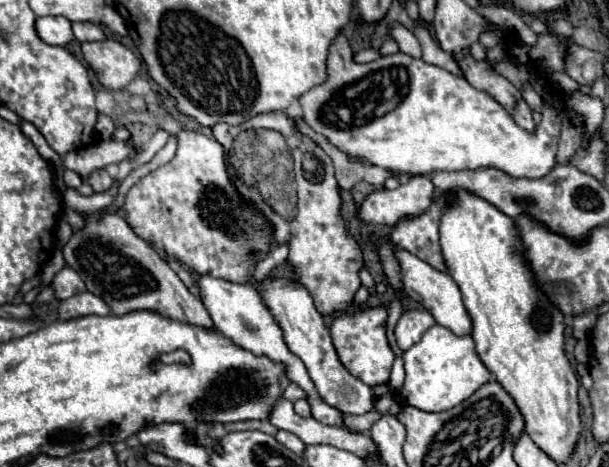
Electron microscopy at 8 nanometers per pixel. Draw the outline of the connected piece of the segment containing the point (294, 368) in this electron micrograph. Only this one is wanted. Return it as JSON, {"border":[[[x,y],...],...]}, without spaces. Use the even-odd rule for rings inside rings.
{"border":[[[203,276],[197,284],[203,294],[201,300],[211,314],[215,328],[219,328],[223,336],[227,336],[229,340],[235,340],[235,344],[239,344],[241,348],[247,348],[247,352],[255,352],[255,356],[271,356],[271,360],[275,360],[277,364],[287,364],[287,378],[307,394],[311,416],[321,424],[345,428],[343,412],[339,412],[337,408],[331,408],[319,396],[319,392],[315,392],[315,384],[309,378],[305,364],[287,348],[287,344],[283,344],[283,332],[279,332],[279,324],[275,324],[275,318],[271,316],[271,312],[267,312],[267,306],[263,304],[255,284],[231,284],[229,280],[221,280],[213,276]]]}

